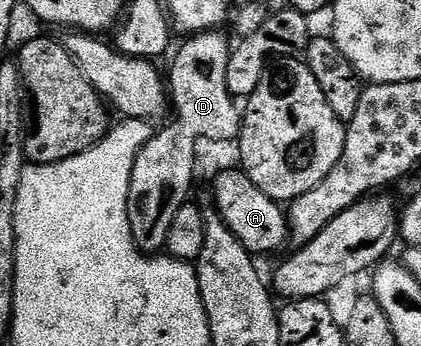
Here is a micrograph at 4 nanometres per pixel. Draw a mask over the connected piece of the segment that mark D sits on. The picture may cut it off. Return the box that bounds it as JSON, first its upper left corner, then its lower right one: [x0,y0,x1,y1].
[128,30,243,256]

